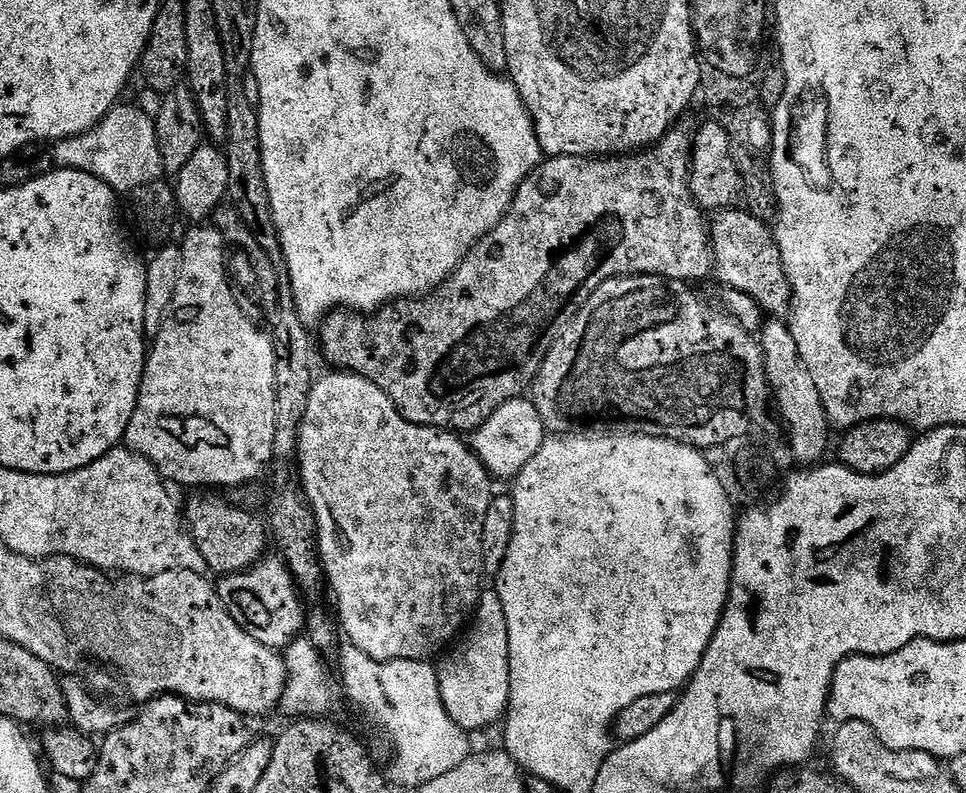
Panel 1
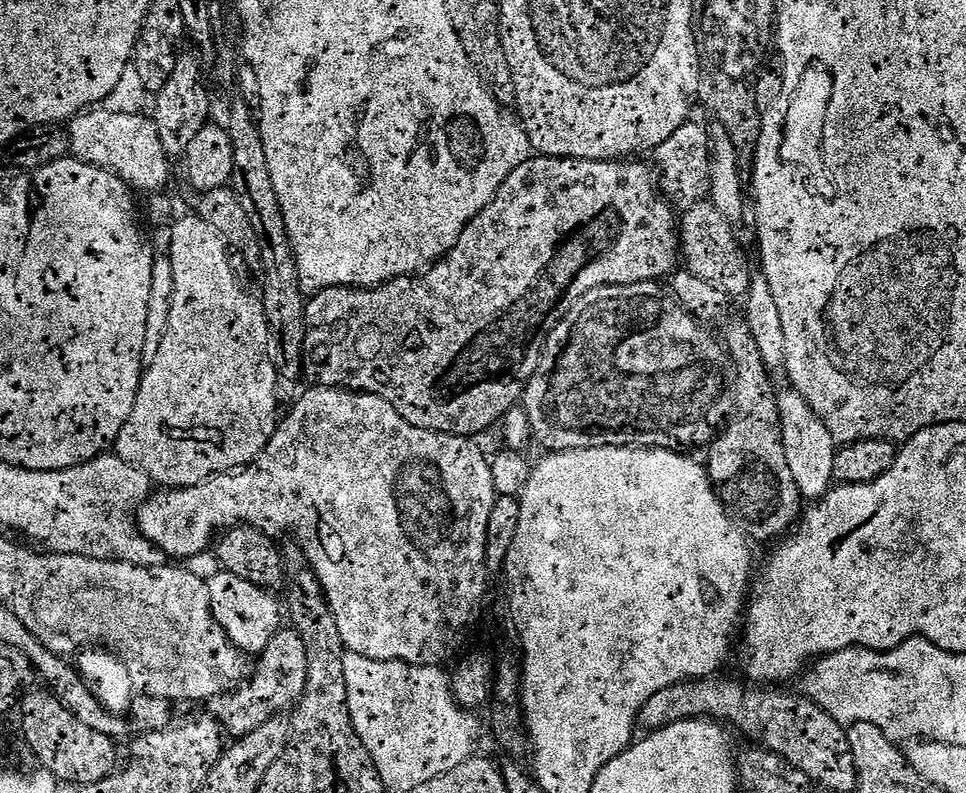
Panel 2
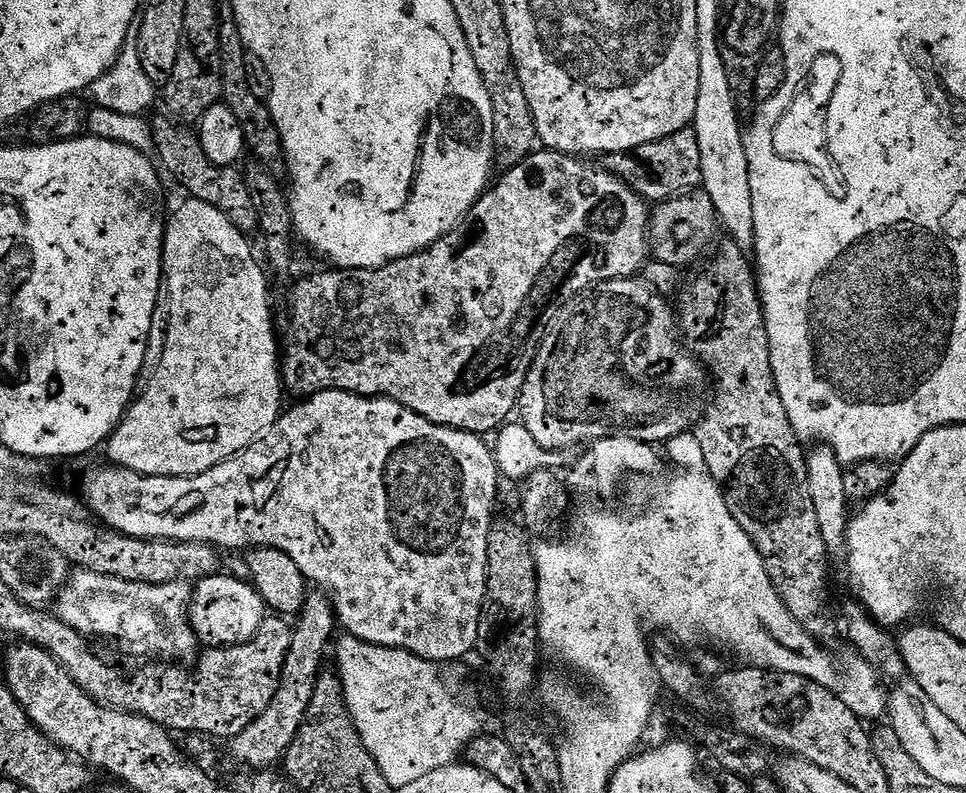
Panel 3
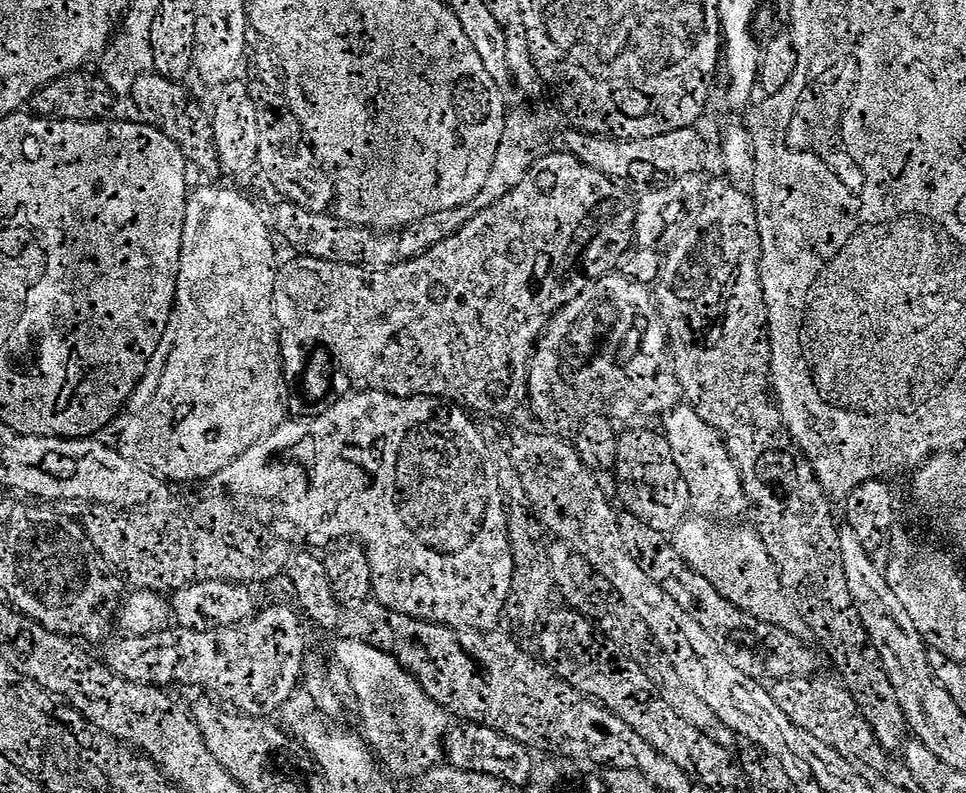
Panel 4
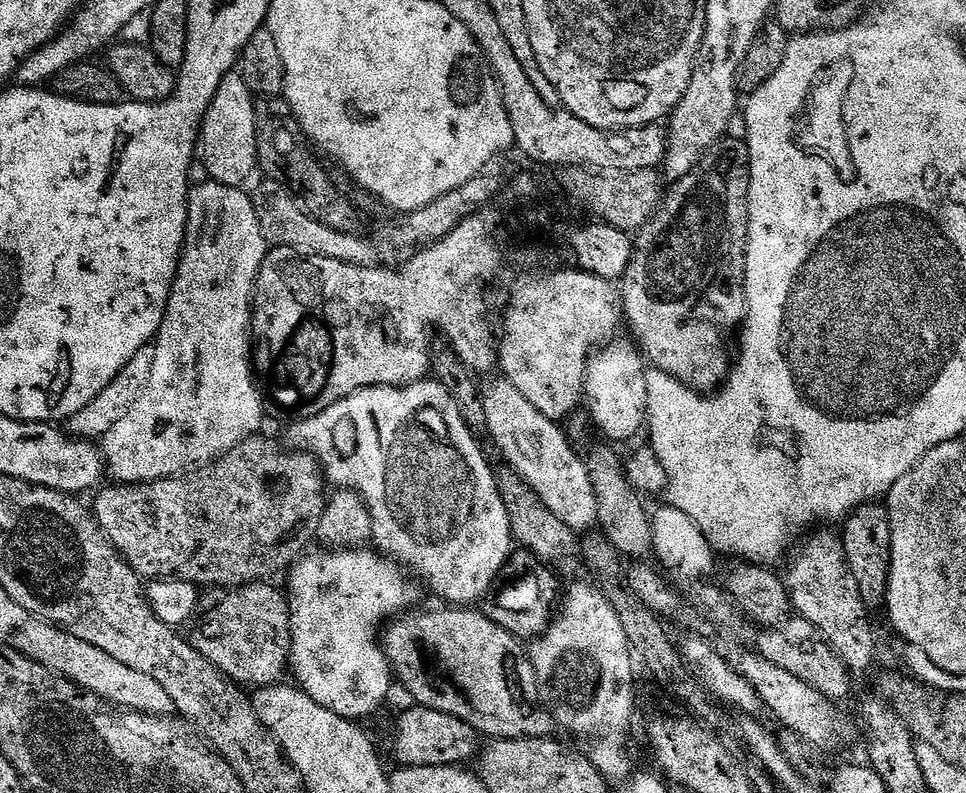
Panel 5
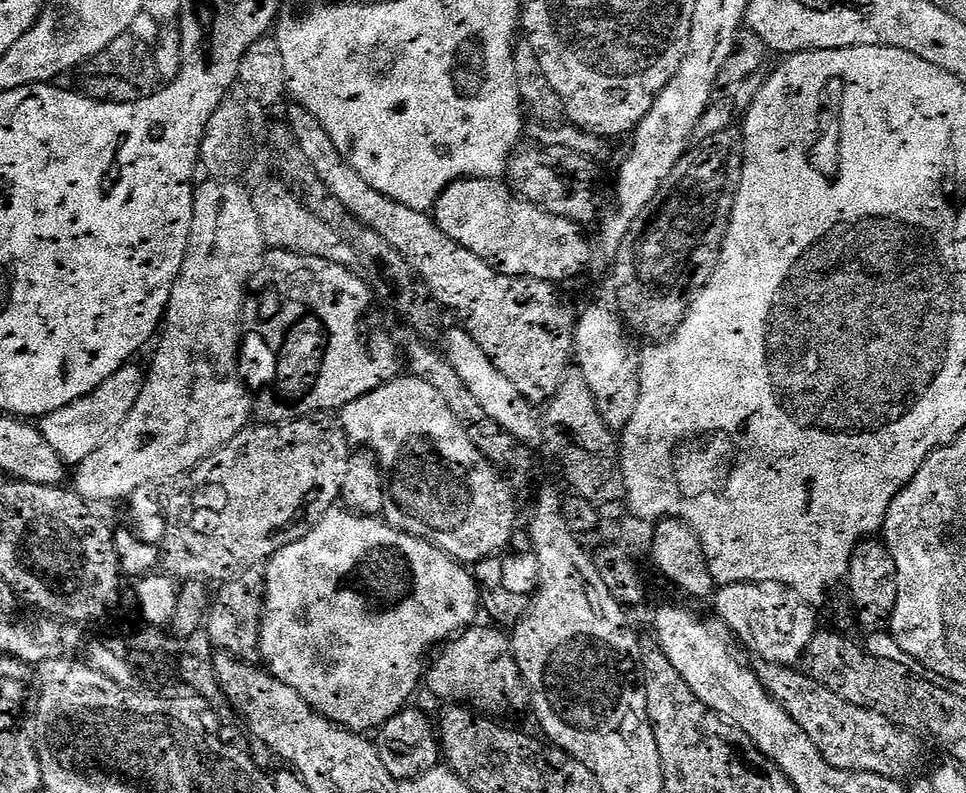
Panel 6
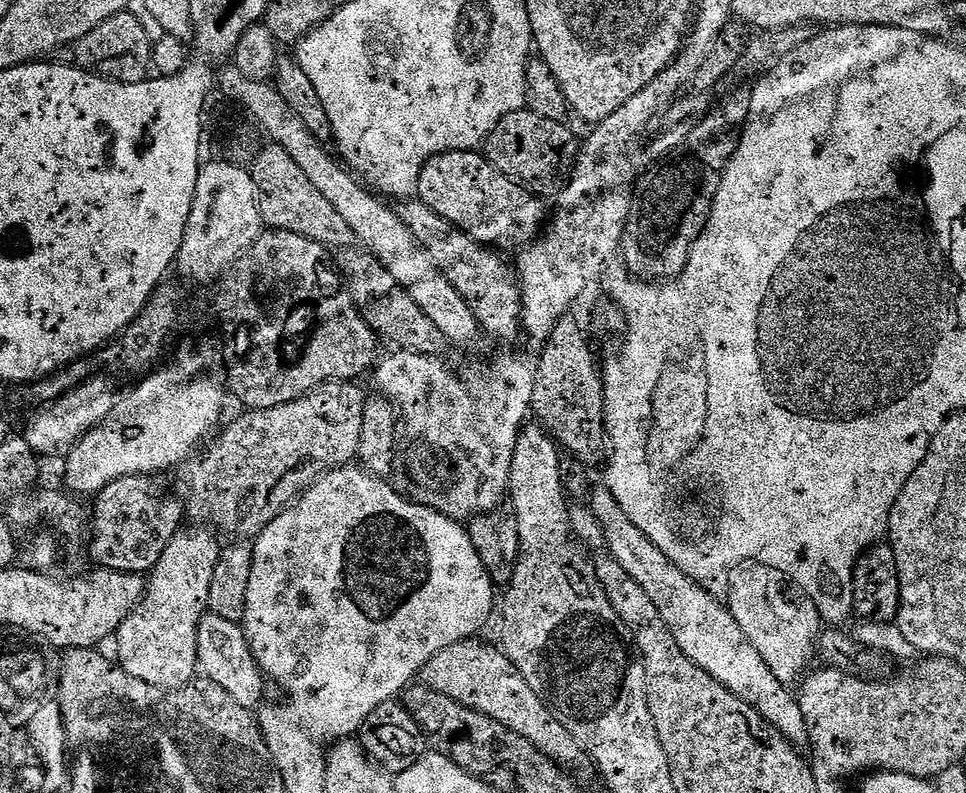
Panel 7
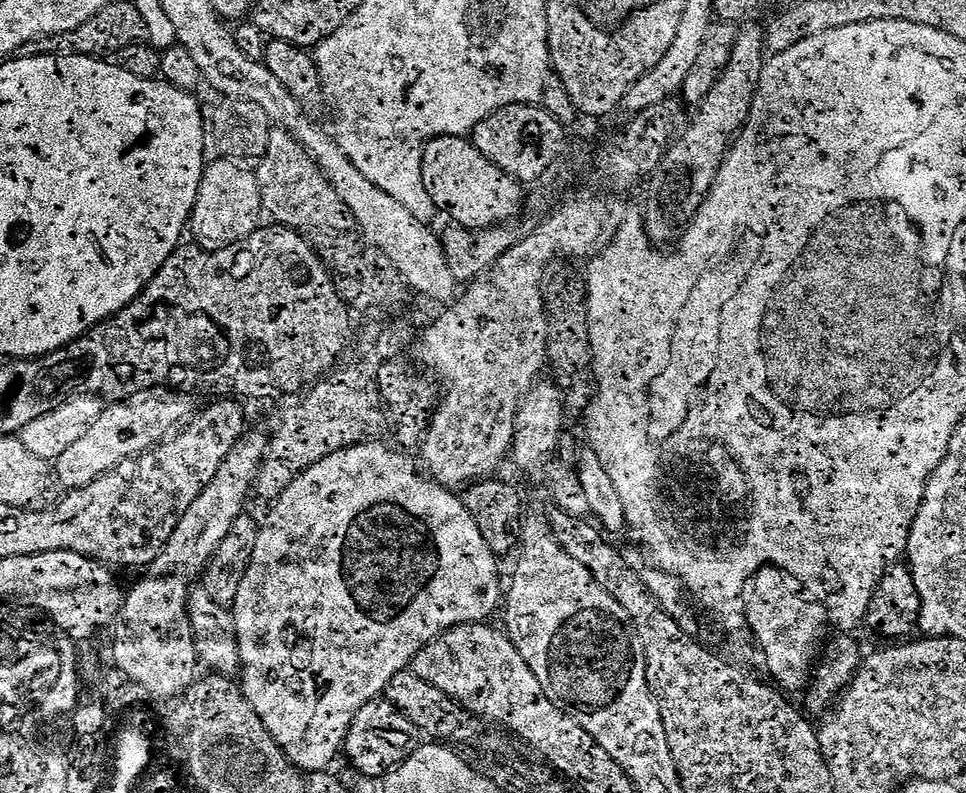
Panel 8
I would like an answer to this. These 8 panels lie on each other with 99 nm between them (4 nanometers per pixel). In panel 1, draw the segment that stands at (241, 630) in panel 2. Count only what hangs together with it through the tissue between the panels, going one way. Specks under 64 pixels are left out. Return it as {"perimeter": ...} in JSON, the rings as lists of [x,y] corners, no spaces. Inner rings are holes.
{"perimeter":[[[272,554],[253,564],[247,572],[234,572],[223,577],[218,584],[218,591],[230,618],[262,646],[283,650],[305,631],[305,601],[296,591],[296,584],[288,568],[284,567],[279,555]]]}

